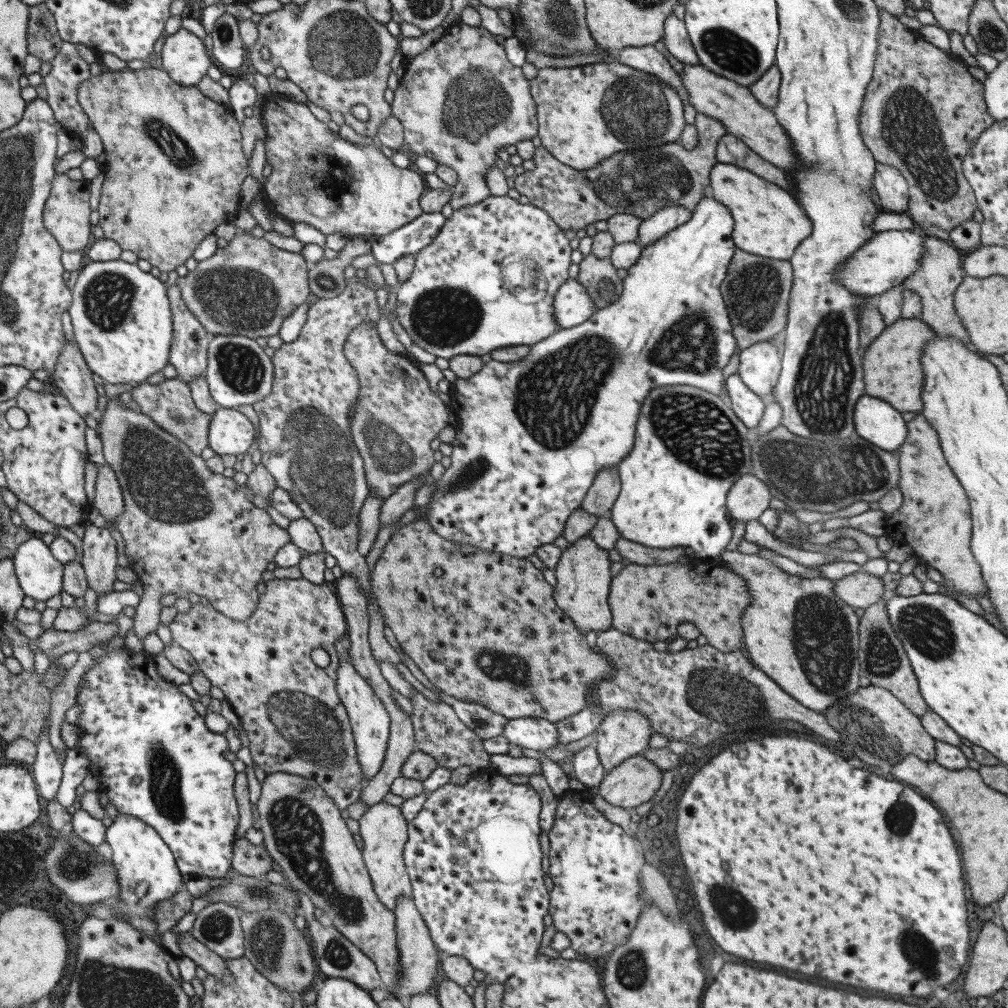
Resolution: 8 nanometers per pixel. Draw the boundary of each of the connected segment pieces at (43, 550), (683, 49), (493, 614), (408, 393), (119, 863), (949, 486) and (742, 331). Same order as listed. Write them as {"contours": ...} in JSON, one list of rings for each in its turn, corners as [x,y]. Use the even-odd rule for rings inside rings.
{"contours":[[[[32,535],[19,544],[12,557],[24,596],[32,598],[34,602],[46,602],[62,592],[66,566],[56,560],[51,548],[39,535]]],[[[673,12],[665,20],[665,33],[662,40],[670,54],[683,64],[697,65],[700,63],[697,52],[690,42],[685,22]]],[[[419,518],[393,532],[390,540],[382,549],[382,554],[375,563],[374,570],[371,572],[373,594],[380,607],[380,613],[384,617],[385,626],[392,629],[404,653],[413,660],[414,664],[441,692],[447,693],[456,700],[481,704],[508,720],[536,718],[557,723],[586,709],[589,687],[598,685],[601,680],[609,678],[613,674],[613,664],[608,662],[597,650],[588,646],[585,633],[580,632],[574,626],[574,622],[556,606],[556,602],[552,598],[554,588],[544,579],[542,571],[534,567],[527,559],[516,558],[499,552],[489,553],[482,549],[471,549],[471,551],[465,553],[450,546],[452,546],[452,542],[440,536],[427,523],[426,519]]],[[[363,322],[363,324],[357,326],[351,334],[348,335],[347,342],[344,343],[343,351],[348,357],[349,363],[352,364],[354,371],[357,372],[358,380],[360,382],[358,400],[355,406],[353,406],[353,412],[351,413],[351,433],[354,439],[354,444],[363,457],[363,465],[369,486],[369,494],[372,493],[373,495],[378,495],[384,500],[387,499],[399,486],[406,484],[412,479],[420,479],[424,484],[426,478],[430,478],[429,472],[432,464],[434,464],[434,452],[430,447],[430,444],[432,444],[432,440],[438,438],[438,434],[440,434],[440,432],[450,424],[448,422],[448,413],[450,410],[447,408],[446,402],[442,401],[440,397],[438,397],[438,390],[434,391],[431,389],[428,380],[424,377],[424,373],[420,371],[420,368],[416,364],[413,364],[408,359],[406,353],[393,353],[384,347],[382,340],[378,336],[378,331],[376,330],[376,322]]],[[[120,812],[107,827],[105,841],[111,846],[111,862],[116,868],[116,878],[120,885],[118,900],[126,904],[122,909],[118,905],[118,912],[124,912],[128,916],[126,922],[155,942],[154,934],[162,934],[157,932],[157,924],[151,912],[161,900],[177,896],[184,887],[183,875],[178,871],[173,852],[152,825],[138,817]]],[[[919,413],[907,423],[907,437],[904,444],[895,452],[899,460],[900,480],[898,488],[904,495],[903,505],[885,517],[885,535],[890,536],[896,543],[906,543],[912,547],[914,555],[920,562],[935,568],[946,578],[947,582],[940,584],[938,594],[944,594],[952,600],[957,600],[957,595],[965,595],[976,599],[983,595],[988,597],[988,589],[984,587],[981,568],[971,551],[972,519],[969,498],[947,463],[944,456],[938,433],[930,421]]],[[[736,250],[728,274],[720,284],[720,292],[724,302],[728,304],[728,314],[732,322],[734,338],[736,338],[736,352],[722,370],[723,385],[722,398],[728,401],[728,389],[725,381],[737,373],[740,365],[740,353],[745,348],[756,344],[758,341],[768,341],[781,330],[787,323],[789,292],[793,281],[793,268],[790,261],[776,260],[752,256],[748,252]]]]}

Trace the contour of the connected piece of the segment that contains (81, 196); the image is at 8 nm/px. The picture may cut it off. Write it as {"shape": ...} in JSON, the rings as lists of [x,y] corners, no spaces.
{"shape":[[[65,173],[56,175],[52,182],[51,195],[48,197],[43,223],[47,231],[56,239],[63,252],[78,252],[88,245],[93,226],[90,225],[90,183],[83,180],[71,180]]]}

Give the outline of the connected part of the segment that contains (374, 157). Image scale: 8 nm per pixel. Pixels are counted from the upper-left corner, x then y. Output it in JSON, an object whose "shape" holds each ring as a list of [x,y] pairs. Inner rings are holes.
{"shape":[[[289,96],[288,100],[283,100],[282,98],[268,100],[264,103],[263,108],[262,117],[266,132],[264,146],[266,147],[267,162],[272,167],[272,172],[270,176],[266,178],[266,184],[264,184],[265,194],[263,198],[270,212],[293,222],[305,222],[306,224],[310,224],[310,226],[313,226],[316,230],[320,230],[320,232],[325,235],[338,232],[344,236],[367,237],[372,234],[378,236],[390,234],[390,232],[398,230],[401,226],[412,222],[417,216],[424,213],[419,203],[420,196],[422,196],[422,192],[424,192],[423,176],[419,175],[416,170],[411,170],[409,168],[402,170],[402,168],[396,167],[390,158],[386,158],[381,150],[375,148],[373,145],[362,147],[360,143],[350,143],[342,139],[339,134],[332,132],[327,124],[320,122],[306,105],[294,102],[291,96]]]}

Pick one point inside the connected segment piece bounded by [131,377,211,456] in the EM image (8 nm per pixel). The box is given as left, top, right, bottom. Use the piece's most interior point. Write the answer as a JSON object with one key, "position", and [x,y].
{"position":[170,404]}

